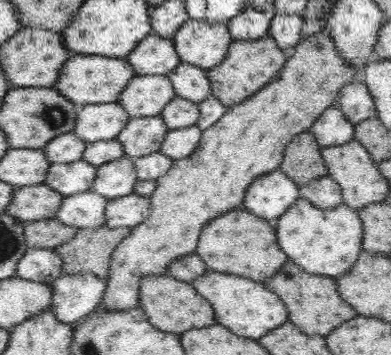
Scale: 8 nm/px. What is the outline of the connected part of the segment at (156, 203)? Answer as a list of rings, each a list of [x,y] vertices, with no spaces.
[[[325,28],[307,39],[301,39],[294,47],[293,56],[286,59],[278,76],[256,91],[250,98],[227,107],[223,117],[215,125],[202,130],[197,149],[186,158],[174,160],[166,175],[156,180],[156,188],[150,198],[150,215],[119,243],[111,255],[107,289],[97,308],[107,310],[131,309],[139,306],[140,281],[143,276],[165,274],[177,258],[196,251],[199,233],[214,217],[229,210],[241,208],[247,188],[261,175],[279,169],[287,144],[297,134],[307,132],[315,120],[327,108],[336,104],[342,87],[355,77],[357,66],[349,64],[337,50],[335,42]]]

